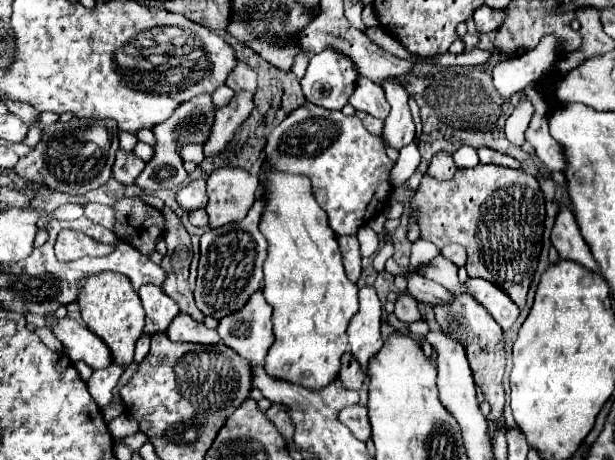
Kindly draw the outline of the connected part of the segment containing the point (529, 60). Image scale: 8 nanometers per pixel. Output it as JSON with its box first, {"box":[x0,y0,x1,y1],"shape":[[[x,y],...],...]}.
{"box":[493,36,559,98],"shape":[[[545,36],[539,46],[515,60],[501,60],[493,66],[493,86],[499,92],[499,96],[509,98],[515,92],[523,90],[527,84],[537,82],[545,68],[551,66],[555,56],[555,46],[559,44],[559,38]]]}

